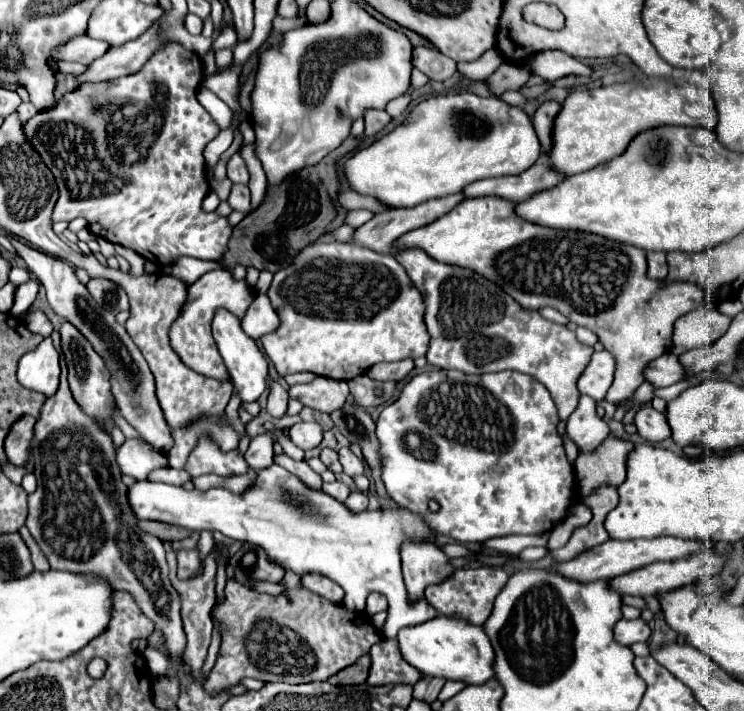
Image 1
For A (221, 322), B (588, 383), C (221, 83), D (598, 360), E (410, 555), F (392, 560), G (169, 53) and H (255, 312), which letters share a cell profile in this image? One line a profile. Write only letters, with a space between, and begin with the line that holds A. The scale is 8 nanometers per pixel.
A
B D
C
E
F
G
H

